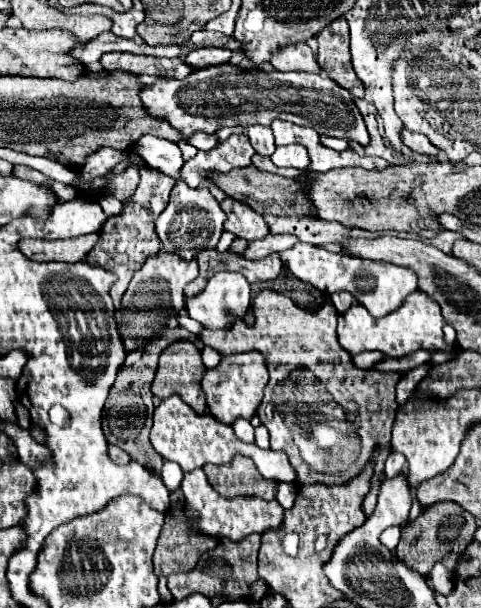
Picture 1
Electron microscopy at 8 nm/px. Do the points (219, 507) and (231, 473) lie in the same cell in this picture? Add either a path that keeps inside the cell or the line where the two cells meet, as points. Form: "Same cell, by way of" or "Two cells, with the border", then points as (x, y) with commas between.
Two cells, with the border (203, 468), (212, 488), (224, 498), (247, 496), (262, 498), (263, 501), (275, 499)

